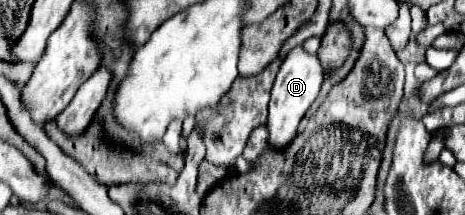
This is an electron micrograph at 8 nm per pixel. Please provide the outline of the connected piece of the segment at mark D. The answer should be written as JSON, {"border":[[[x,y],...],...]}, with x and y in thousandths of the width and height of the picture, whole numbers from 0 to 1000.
{"border":[[[634,219],[613,284],[604,293],[604,321],[591,358],[587,414],[583,414],[583,470],[578,470],[578,544],[574,544],[574,609],[578,609],[578,674],[600,693],[630,656],[639,628],[639,581],[669,498],[669,479],[682,460],[686,414],[695,386],[695,321],[682,274],[682,256],[665,256],[647,219]]]}

